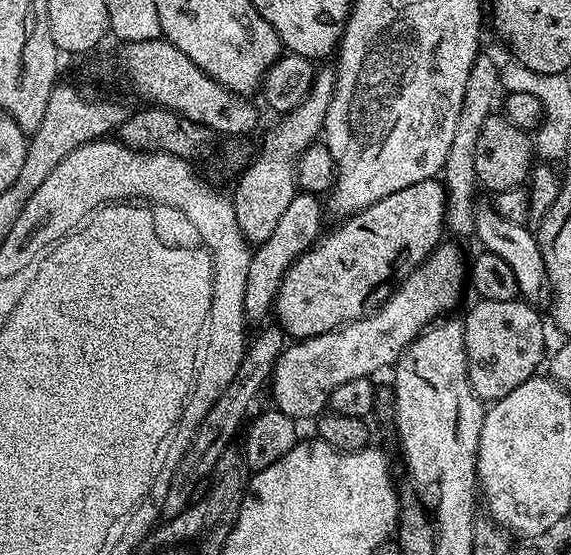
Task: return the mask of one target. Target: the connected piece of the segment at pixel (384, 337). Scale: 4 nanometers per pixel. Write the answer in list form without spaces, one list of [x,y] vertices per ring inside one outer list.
[[[443,241],[430,252],[430,256],[411,271],[405,279],[397,284],[398,288],[390,295],[390,300],[379,311],[371,310],[365,317],[350,320],[328,333],[314,335],[311,339],[299,339],[291,342],[276,361],[273,376],[268,384],[268,391],[274,394],[273,406],[283,411],[295,421],[313,420],[327,410],[330,394],[336,385],[344,385],[344,381],[352,381],[356,377],[374,377],[377,371],[393,368],[402,355],[402,350],[426,330],[431,323],[449,316],[450,311],[462,299],[462,286],[468,283],[468,259],[462,256],[458,247],[449,241]]]

